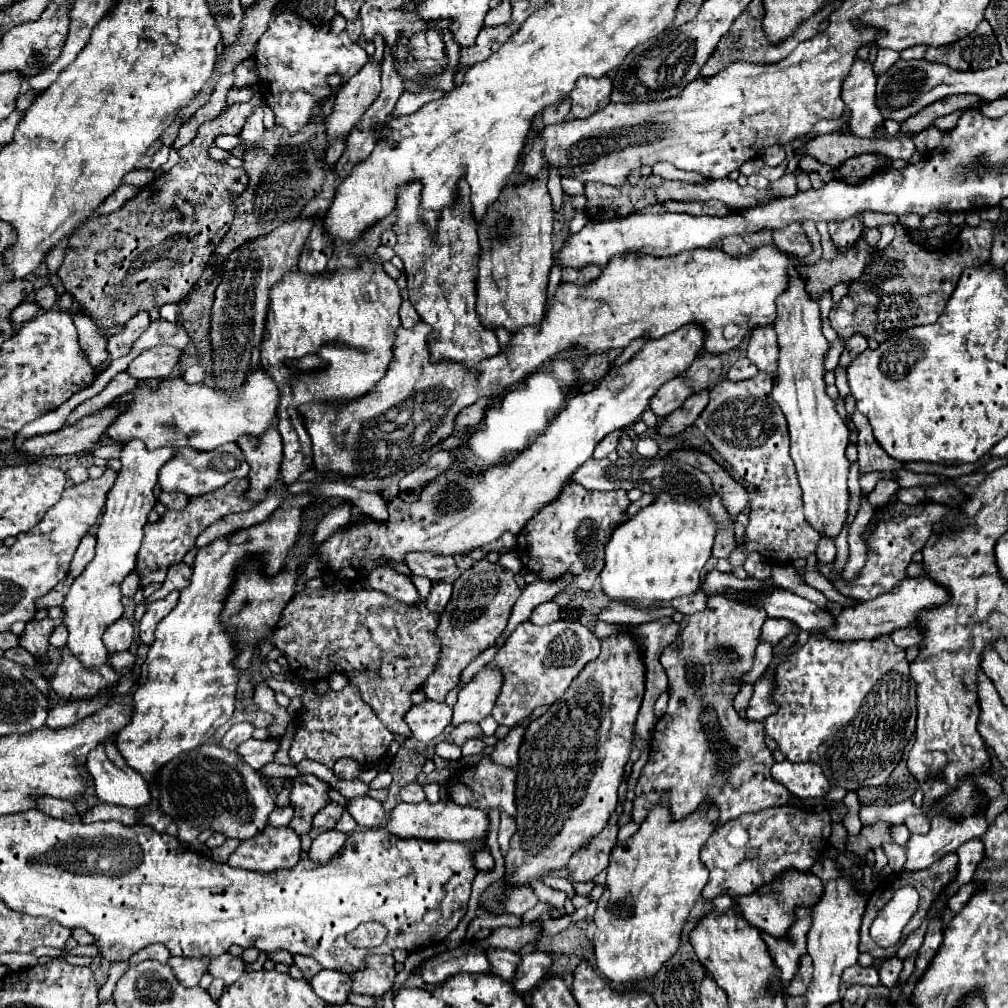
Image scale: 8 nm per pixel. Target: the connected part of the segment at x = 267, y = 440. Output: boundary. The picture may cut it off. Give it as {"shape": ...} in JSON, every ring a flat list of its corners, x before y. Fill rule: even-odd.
{"shape":[[269,428,261,436,241,436,241,438,237,438,237,446,243,450,245,460,251,466,251,472,249,472,249,480,251,480,249,498,261,498,267,492,267,488,279,478,279,466,281,466,281,460,283,460,281,436,279,436,277,428]]}

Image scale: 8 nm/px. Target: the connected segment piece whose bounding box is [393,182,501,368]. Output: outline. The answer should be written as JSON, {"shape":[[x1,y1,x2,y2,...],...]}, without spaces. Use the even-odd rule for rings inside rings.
{"shape":[[413,182,403,186,397,194,397,222,393,232,397,234,395,254,405,264,409,298,419,298,413,302,421,322,431,326,429,352,431,362,451,360,465,368,475,368,481,360,497,356,501,352,495,332,485,330,475,314,475,290,477,290,477,264,479,264,479,234,477,222,469,208,469,186,461,186,461,202,443,212,425,212,423,222,417,218,417,206,421,200,421,184]]}

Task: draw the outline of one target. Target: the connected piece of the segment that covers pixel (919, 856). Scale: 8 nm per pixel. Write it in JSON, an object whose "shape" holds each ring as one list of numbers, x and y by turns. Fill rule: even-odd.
{"shape":[[979,810,977,816,956,822,941,814,931,817,931,830,925,836,913,834,907,842,907,860,903,870,921,870,941,860,945,854,955,852,961,844,973,838,981,838,987,830,985,810]]}

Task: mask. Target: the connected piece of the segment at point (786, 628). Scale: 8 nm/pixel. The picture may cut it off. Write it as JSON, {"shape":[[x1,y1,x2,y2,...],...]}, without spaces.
{"shape":[[767,618,759,636,759,642,769,642,773,648,781,644,789,634,793,634,797,626,793,622,785,622,785,618]]}

